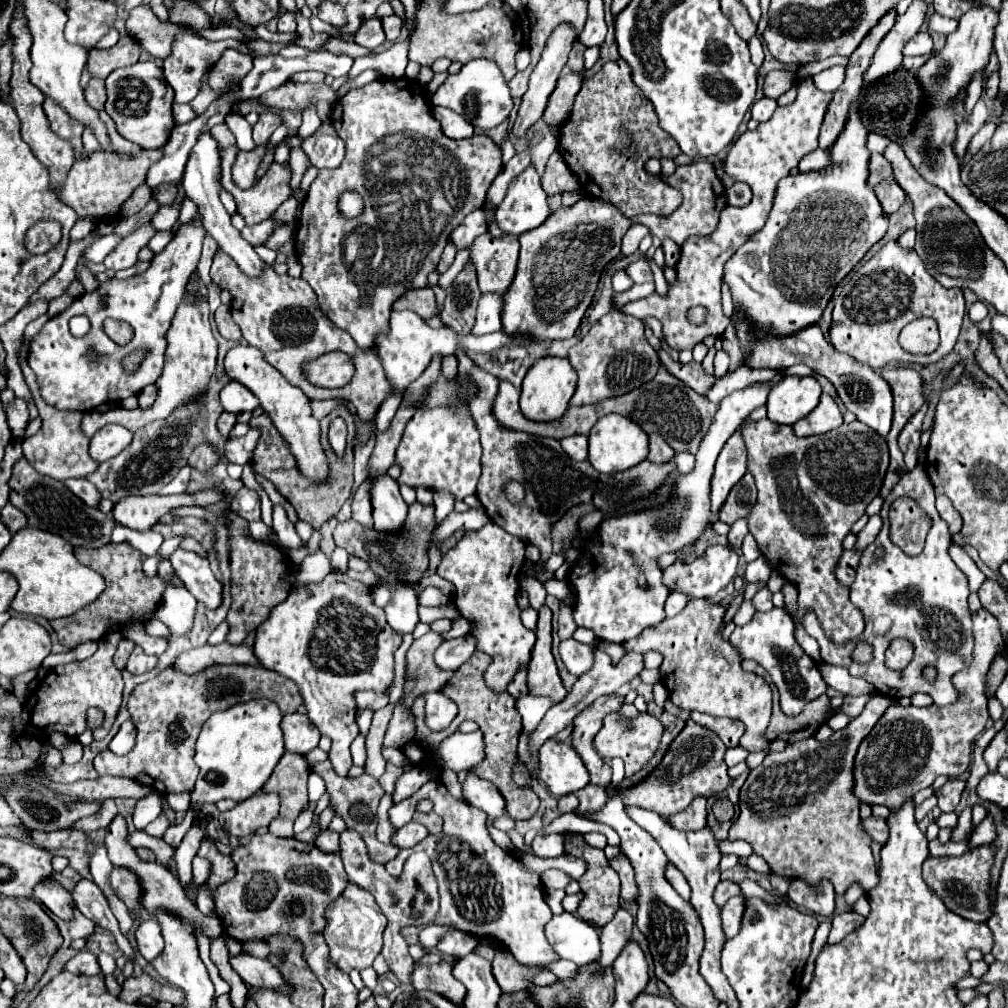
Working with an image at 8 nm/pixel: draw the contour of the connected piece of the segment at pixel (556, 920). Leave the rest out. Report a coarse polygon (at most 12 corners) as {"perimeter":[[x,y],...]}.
{"perimeter":[[570,912],[552,916],[546,938],[578,966],[600,958],[598,930]]}

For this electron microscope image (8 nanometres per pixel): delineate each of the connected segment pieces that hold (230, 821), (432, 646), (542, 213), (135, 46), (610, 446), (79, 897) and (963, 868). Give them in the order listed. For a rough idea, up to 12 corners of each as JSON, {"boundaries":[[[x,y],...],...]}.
{"boundaries":[[[258,792],[220,814],[236,838],[268,826],[280,810],[278,794]],[[428,632],[406,654],[408,676],[416,674],[412,704],[422,692],[440,690],[454,672],[434,664],[440,634]],[[534,166],[512,184],[496,210],[506,234],[524,234],[550,214]],[[122,36],[108,50],[92,48],[90,78],[136,64],[140,44]],[[620,414],[590,430],[588,462],[604,474],[648,456],[648,434]],[[80,880],[72,898],[78,910],[114,935],[126,956],[131,944],[118,930],[106,896],[92,880]],[[994,846],[928,858],[924,882],[952,912],[988,922]]]}

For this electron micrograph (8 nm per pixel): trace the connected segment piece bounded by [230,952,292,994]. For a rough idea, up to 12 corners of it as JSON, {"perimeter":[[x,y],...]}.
{"perimeter":[[240,952],[230,966],[258,988],[282,994],[292,986],[268,960]]}

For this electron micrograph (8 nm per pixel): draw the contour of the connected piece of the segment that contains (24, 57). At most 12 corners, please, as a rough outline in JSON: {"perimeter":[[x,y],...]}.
{"perimeter":[[14,14],[12,106],[22,138],[60,186],[74,150],[52,134],[44,94],[28,78],[30,30]]}

